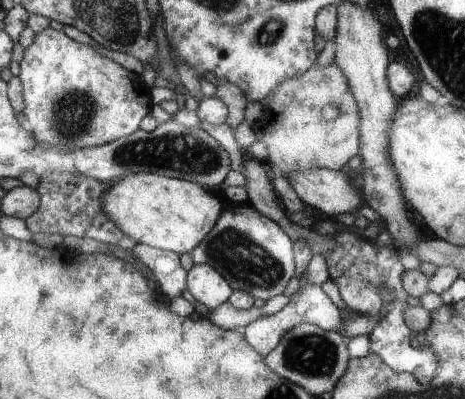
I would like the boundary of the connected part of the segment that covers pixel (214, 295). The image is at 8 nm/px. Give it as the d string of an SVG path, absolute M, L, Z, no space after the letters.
M196 264L187 271L186 289L210 310L228 301L234 291L228 279L210 264Z

